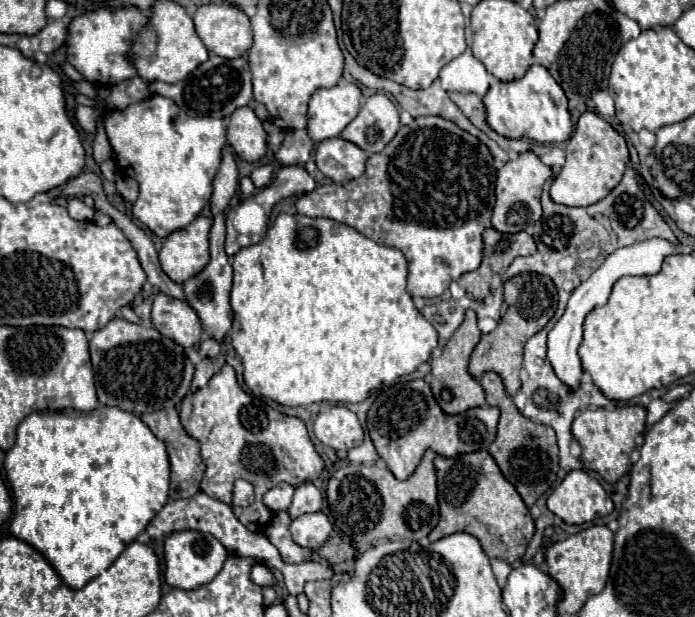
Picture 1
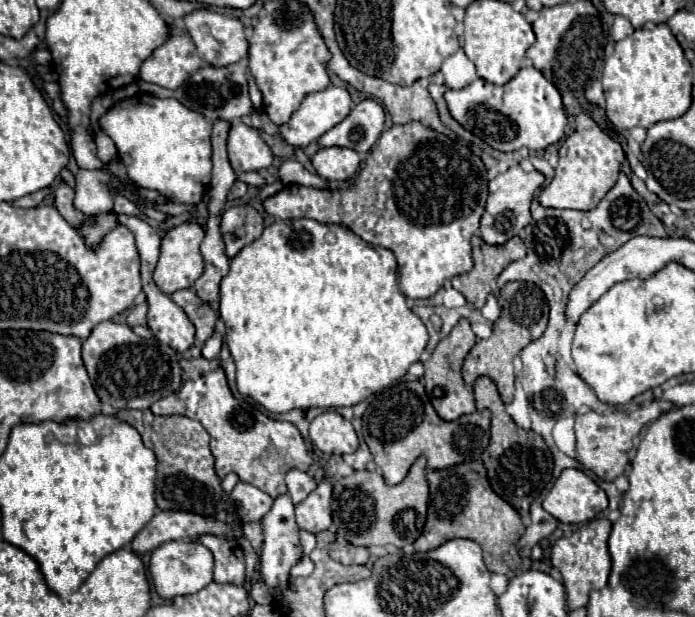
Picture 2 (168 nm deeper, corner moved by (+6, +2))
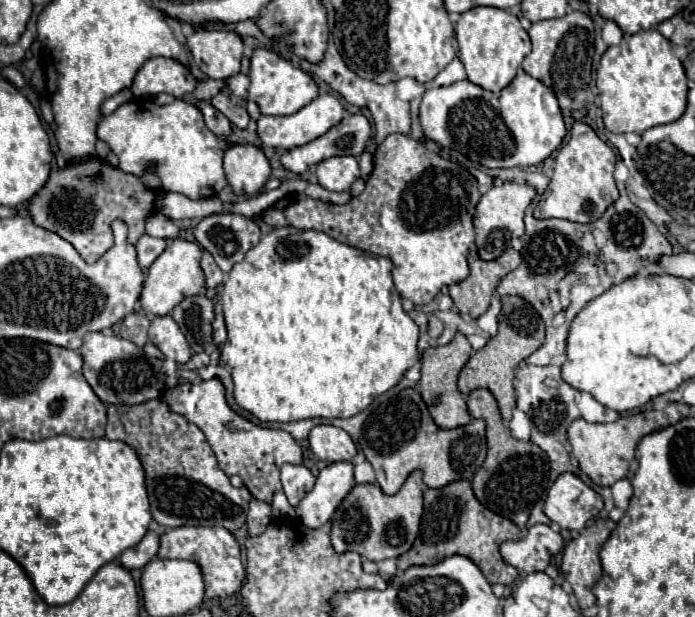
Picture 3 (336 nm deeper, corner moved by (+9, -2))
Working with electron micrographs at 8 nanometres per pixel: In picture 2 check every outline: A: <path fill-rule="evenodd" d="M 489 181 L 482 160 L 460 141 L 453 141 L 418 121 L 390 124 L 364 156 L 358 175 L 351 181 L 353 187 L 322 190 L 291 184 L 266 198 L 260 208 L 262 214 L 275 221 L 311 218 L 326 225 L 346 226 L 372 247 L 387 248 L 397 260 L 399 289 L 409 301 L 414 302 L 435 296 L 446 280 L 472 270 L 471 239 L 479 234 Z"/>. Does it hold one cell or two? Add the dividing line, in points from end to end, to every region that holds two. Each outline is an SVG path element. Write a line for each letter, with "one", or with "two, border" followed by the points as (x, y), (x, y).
A: one

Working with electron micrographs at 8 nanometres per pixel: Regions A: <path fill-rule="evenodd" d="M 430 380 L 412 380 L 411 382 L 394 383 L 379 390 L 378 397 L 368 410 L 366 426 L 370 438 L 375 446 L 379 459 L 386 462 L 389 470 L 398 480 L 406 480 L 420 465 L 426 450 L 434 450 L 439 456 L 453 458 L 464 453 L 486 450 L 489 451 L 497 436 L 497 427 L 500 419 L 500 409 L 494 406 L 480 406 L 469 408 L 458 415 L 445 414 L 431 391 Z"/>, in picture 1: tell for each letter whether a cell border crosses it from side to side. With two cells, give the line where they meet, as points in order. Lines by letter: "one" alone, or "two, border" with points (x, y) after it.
A: one

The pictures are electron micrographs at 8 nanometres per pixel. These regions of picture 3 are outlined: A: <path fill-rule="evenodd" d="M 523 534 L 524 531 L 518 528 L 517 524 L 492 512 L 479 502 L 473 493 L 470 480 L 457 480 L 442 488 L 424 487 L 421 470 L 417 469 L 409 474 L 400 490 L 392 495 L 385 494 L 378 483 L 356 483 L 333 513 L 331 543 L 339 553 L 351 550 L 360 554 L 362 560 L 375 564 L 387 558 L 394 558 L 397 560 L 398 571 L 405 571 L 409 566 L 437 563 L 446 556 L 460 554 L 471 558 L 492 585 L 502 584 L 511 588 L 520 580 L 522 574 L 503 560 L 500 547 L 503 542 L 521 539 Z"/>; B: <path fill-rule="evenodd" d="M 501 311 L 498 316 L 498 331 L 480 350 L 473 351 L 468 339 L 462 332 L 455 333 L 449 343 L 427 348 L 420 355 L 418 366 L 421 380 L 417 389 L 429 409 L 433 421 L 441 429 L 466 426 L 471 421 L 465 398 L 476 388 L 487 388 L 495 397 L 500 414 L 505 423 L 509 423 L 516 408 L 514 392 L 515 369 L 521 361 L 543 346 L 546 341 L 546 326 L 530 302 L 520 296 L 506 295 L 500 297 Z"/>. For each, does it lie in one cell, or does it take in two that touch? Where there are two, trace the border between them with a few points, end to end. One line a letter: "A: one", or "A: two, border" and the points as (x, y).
A: two, border (424, 487), (423, 511), (417, 535), (408, 550), (395, 558)
B: two, border (472, 350), (468, 360), (458, 373), (457, 386), (461, 391)

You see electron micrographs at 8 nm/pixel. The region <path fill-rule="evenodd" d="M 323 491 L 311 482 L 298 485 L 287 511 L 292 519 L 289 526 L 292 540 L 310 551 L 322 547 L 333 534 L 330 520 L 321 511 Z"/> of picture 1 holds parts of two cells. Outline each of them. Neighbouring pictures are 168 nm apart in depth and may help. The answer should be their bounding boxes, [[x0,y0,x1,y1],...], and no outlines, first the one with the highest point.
[[287,482,323,519],[289,511,333,550]]

